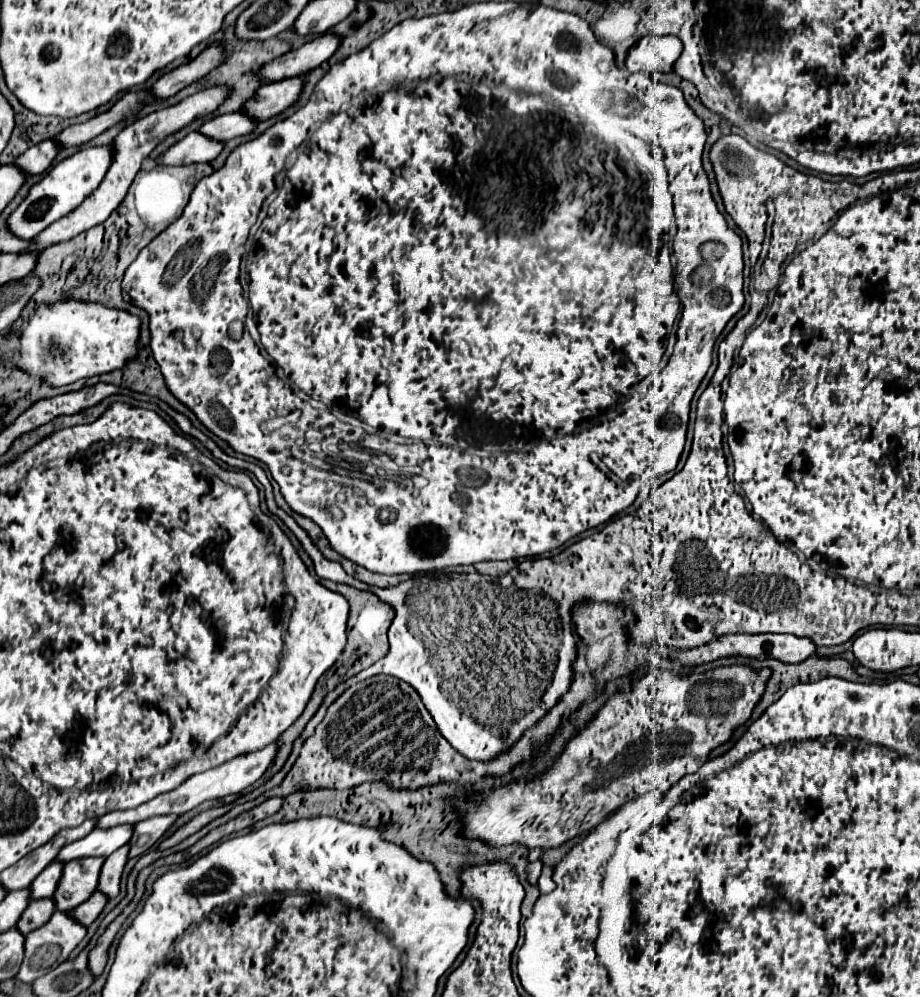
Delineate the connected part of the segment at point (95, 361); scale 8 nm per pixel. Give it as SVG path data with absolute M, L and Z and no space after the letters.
M58 299L52 305L38 305L28 319L28 325L20 333L20 357L16 367L38 379L46 387L70 385L78 379L104 375L114 369L122 369L128 361L138 357L140 317L122 309L102 307L100 303L82 303L80 299Z

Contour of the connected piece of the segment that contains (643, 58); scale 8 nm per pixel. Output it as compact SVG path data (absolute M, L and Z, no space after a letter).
M648 35L630 47L626 57L626 67L632 73L634 71L670 73L680 53L682 53L682 43L678 37Z

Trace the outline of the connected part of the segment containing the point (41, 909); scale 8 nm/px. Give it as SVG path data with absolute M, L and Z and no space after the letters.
M38 899L38 901L32 901L26 909L24 909L24 915L20 917L20 923L16 925L16 929L20 933L30 933L34 931L36 927L42 927L54 913L54 901L52 899Z

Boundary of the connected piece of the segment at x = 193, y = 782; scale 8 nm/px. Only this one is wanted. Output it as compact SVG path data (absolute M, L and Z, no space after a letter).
M270 743L264 749L254 751L250 755L240 755L240 757L236 757L236 759L232 759L232 761L220 765L220 767L214 767L214 769L208 769L204 773L192 775L180 787L176 787L176 789L172 789L168 793L162 793L162 795L154 797L152 801L136 807L136 809L112 811L112 813L100 817L96 827L98 829L110 829L110 827L116 827L116 825L134 825L138 821L144 821L144 819L150 819L150 817L156 817L156 815L182 815L182 813L194 809L196 805L204 803L208 799L220 799L220 797L226 797L226 795L236 795L236 793L244 791L248 785L252 785L254 781L258 781L262 777L262 773L272 763L274 755L276 755L276 743Z

